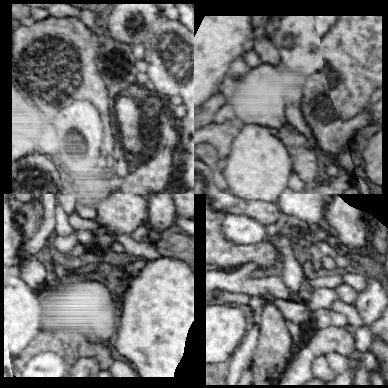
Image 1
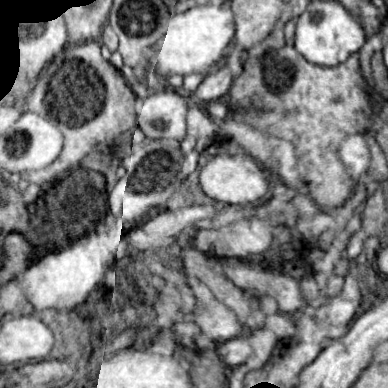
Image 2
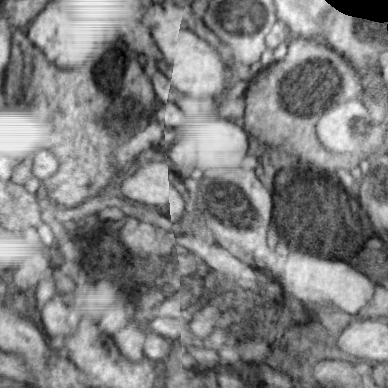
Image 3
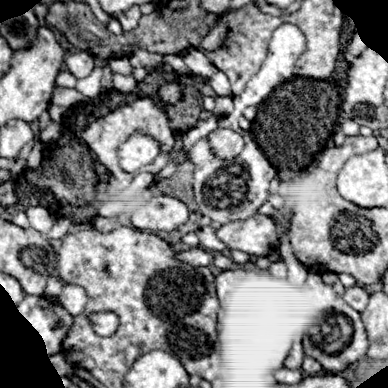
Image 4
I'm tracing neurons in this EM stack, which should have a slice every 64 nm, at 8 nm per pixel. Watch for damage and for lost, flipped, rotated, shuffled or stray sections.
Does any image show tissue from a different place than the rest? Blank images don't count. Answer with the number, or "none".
none

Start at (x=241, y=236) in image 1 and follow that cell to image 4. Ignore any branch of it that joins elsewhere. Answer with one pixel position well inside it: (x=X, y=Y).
(x=72, y=298)

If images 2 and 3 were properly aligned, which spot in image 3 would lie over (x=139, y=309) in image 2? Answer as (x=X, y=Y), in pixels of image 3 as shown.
(x=252, y=345)

